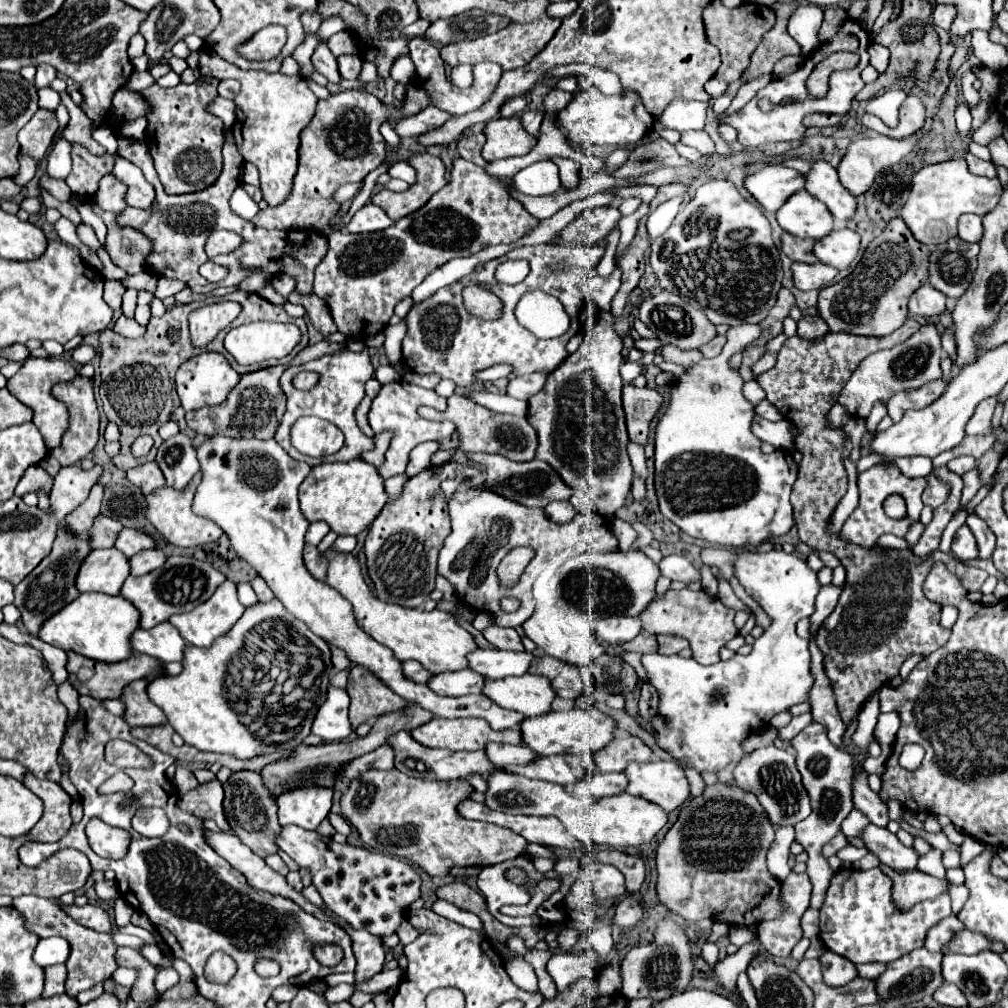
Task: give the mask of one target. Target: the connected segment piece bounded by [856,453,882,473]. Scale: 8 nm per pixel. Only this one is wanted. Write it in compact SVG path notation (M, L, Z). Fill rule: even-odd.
M864 455L864 457L860 457L858 459L858 463L856 463L856 473L862 473L862 471L866 471L866 469L870 469L872 465L876 465L876 463L882 463L882 457L878 457L878 455Z

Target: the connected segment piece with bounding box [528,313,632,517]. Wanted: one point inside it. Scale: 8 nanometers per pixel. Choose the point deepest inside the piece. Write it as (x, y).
(578, 416)

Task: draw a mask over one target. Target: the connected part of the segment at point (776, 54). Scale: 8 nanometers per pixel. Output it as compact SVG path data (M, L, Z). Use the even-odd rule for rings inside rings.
M774 3L772 5L772 11L776 13L776 23L762 37L758 49L754 51L752 63L742 75L744 81L750 81L758 75L772 74L776 61L786 57L786 55L802 55L802 47L786 31L788 17L794 9L796 9L794 3Z

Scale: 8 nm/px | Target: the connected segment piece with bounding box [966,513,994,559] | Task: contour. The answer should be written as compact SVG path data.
M972 513L966 519L966 525L972 529L972 533L974 533L976 541L978 541L980 559L988 559L992 555L992 549L994 549L994 533L988 529L988 525L976 513Z

